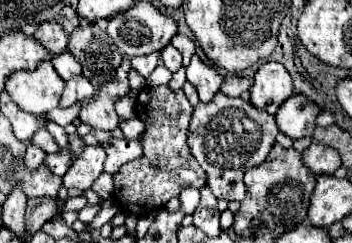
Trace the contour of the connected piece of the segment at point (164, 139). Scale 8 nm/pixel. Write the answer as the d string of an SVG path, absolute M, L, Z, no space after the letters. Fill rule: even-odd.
M169 85L141 89L137 95L137 117L145 123L145 131L139 139L143 157L125 163L119 173L113 175L115 199L123 213L149 215L151 211L164 208L169 199L178 197L187 185L205 185L205 171L197 165L185 143L191 113L193 107L183 89L173 91ZM153 165L159 165L159 169L153 169Z

